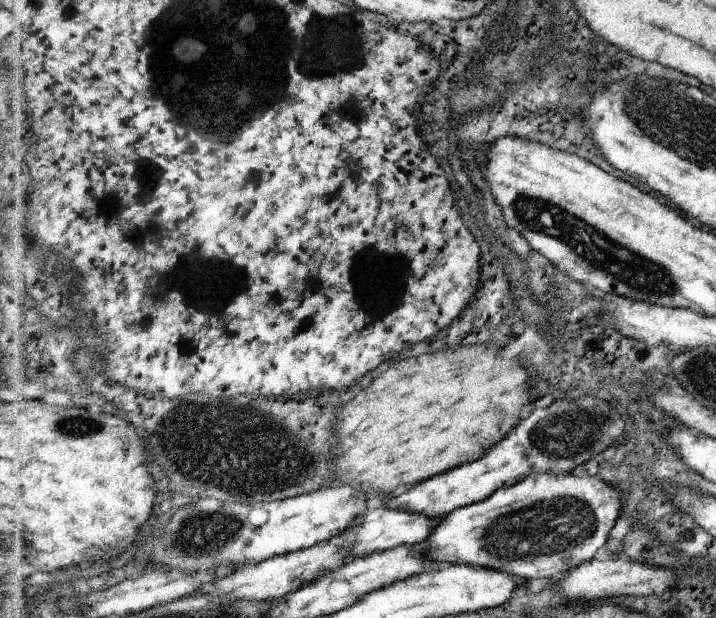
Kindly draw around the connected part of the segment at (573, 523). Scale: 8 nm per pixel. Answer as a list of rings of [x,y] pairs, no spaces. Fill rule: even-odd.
[[[536,472],[527,476],[526,479],[521,480],[519,483],[499,488],[494,495],[486,500],[459,508],[456,511],[452,511],[450,515],[446,515],[444,520],[440,522],[440,526],[436,528],[436,532],[432,532],[431,538],[425,540],[426,550],[424,550],[424,556],[430,556],[431,560],[436,560],[438,565],[448,562],[449,564],[458,563],[460,566],[474,566],[474,568],[492,568],[492,570],[506,572],[506,574],[518,576],[518,578],[528,578],[528,580],[531,578],[556,578],[563,572],[571,571],[572,568],[578,568],[580,562],[584,562],[584,560],[590,561],[590,558],[594,556],[594,552],[606,542],[610,530],[614,528],[614,524],[616,524],[623,512],[623,506],[624,494],[620,492],[620,488],[618,488],[618,494],[616,494],[610,486],[606,486],[606,482],[602,482],[602,480],[598,482],[598,478],[594,478],[594,476],[579,477],[571,473],[560,475],[558,473]]]

